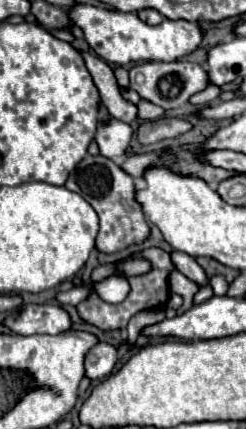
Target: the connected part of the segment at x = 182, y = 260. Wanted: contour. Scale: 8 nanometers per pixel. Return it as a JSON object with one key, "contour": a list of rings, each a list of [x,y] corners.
{"contour":[[[173,251],[173,253],[171,253],[171,259],[173,259],[175,267],[177,267],[187,279],[195,281],[199,287],[209,285],[209,279],[207,279],[203,267],[201,267],[193,257],[189,257],[187,253],[181,253],[181,251]]]}

